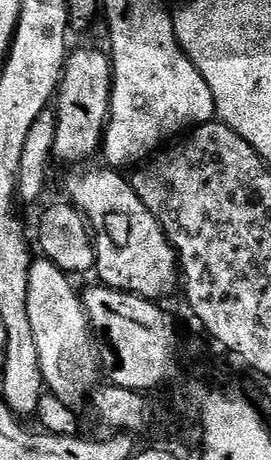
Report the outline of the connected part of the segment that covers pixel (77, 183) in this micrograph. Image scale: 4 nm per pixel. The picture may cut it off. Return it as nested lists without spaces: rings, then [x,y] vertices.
[[[103,169],[76,174],[68,182],[71,205],[95,231],[95,273],[100,273],[99,281],[113,290],[127,290],[141,298],[160,300],[175,288],[176,278],[178,282],[178,255],[158,219],[142,204],[131,181],[123,178],[119,169]]]

